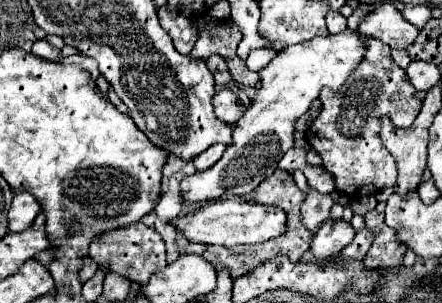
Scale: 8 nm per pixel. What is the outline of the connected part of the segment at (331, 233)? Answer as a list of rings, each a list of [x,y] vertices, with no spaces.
[[[327,220],[319,232],[313,236],[311,254],[315,258],[331,258],[337,256],[355,236],[355,230],[345,220]]]

